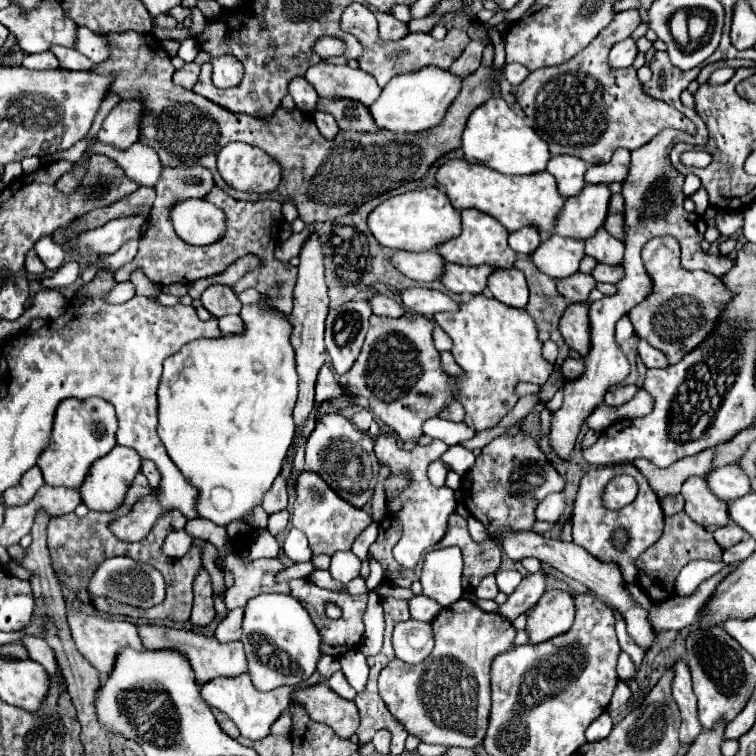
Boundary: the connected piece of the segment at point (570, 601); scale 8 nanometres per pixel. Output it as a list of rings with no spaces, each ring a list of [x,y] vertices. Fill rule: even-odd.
[[[548,590],[542,594],[536,608],[528,614],[526,630],[530,632],[530,642],[542,642],[564,634],[572,628],[574,622],[574,598],[564,590]]]

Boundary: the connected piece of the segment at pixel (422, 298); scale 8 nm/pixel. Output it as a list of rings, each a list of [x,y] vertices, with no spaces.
[[[406,288],[400,292],[400,300],[406,310],[422,316],[434,316],[436,312],[452,312],[458,306],[450,296],[426,288]]]

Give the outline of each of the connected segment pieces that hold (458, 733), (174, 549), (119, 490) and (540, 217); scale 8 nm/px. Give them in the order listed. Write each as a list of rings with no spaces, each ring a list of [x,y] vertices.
[[[464,598],[444,608],[432,620],[432,630],[436,638],[432,654],[416,666],[392,660],[380,672],[380,696],[404,728],[422,742],[476,748],[484,740],[490,718],[492,658],[514,646],[516,630],[504,616],[484,612]]]
[[[174,530],[166,536],[162,552],[170,558],[182,558],[192,548],[192,538],[184,530]]]
[[[114,446],[88,474],[88,482],[80,486],[82,502],[90,510],[114,510],[124,500],[124,494],[140,472],[142,458],[134,448]]]
[[[452,158],[438,166],[436,184],[444,188],[450,204],[456,210],[478,208],[484,214],[496,218],[508,232],[520,230],[522,226],[534,224],[542,234],[552,234],[554,220],[564,204],[564,198],[556,190],[556,180],[548,172],[526,174],[526,176],[506,176],[484,164],[470,164],[464,158]]]

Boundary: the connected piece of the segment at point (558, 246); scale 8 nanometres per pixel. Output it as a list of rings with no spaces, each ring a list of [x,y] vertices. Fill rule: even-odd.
[[[552,234],[528,258],[536,264],[540,272],[552,278],[566,278],[578,270],[582,256],[584,256],[582,240]]]

